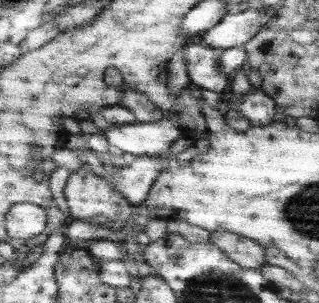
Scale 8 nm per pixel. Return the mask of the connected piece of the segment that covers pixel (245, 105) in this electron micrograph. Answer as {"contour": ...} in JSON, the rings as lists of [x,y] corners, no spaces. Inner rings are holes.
{"contour":[[[251,87],[241,99],[233,99],[225,93],[221,101],[223,109],[234,109],[241,113],[251,127],[267,126],[274,121],[274,101],[260,87]]]}

